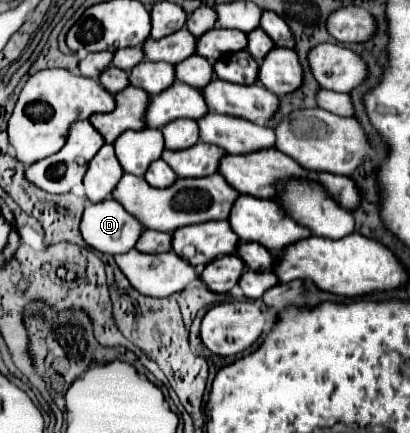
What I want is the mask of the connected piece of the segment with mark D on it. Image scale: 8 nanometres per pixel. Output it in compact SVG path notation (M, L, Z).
M113 198L89 204L81 218L81 234L87 246L103 254L129 252L143 226Z

